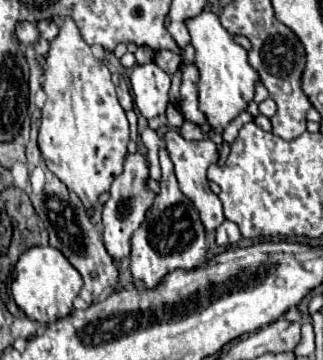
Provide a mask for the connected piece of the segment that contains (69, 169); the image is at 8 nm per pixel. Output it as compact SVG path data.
M63 19L59 35L49 43L49 53L45 55L45 83L43 91L47 93L47 103L41 109L41 127L39 127L39 149L53 175L57 175L69 191L75 191L83 201L87 215L93 217L97 199L101 193L107 193L113 179L121 173L127 157L129 123L123 107L119 105L115 85L111 81L111 71L107 65L91 53L91 47L83 41L77 25L71 19Z

